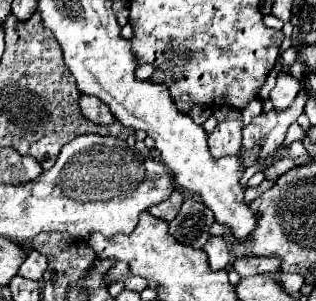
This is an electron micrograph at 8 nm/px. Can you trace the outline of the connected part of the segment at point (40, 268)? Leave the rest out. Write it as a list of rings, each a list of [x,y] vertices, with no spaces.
[[[30,250],[24,264],[20,266],[20,276],[28,278],[28,280],[42,280],[42,274],[46,270],[46,256],[42,256],[36,250]]]

